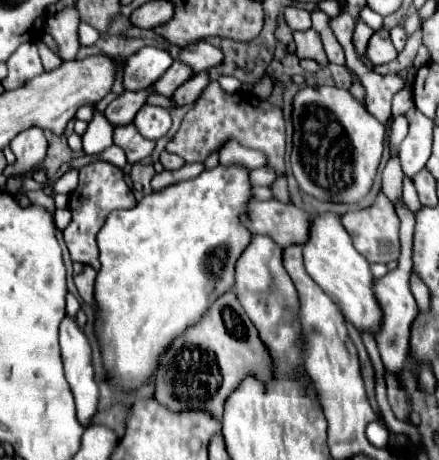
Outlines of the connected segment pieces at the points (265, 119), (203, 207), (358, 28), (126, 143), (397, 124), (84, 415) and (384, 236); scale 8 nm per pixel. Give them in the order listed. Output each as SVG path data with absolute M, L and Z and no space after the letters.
M217 81L209 83L195 105L183 117L183 123L175 137L167 143L167 151L183 157L187 163L203 163L207 155L219 149L227 139L237 139L247 149L259 149L267 155L269 167L277 171L277 181L271 185L275 199L289 203L287 181L285 181L285 121L279 107L271 105L265 99L259 99L255 93L241 89L235 93L225 93Z
M217 165L195 179L179 181L157 193L145 195L133 209L113 211L107 217L97 235L101 269L95 281L95 333L99 337L103 363L109 371L109 383L125 401L129 401L129 389L141 387L145 377L153 373L157 353L161 353L185 325L193 325L217 297L233 287L235 261L253 237L239 219L251 199L253 185L249 181L249 169L243 165Z
M357 21L357 23L355 23L355 31L353 31L353 47L355 47L359 59L361 59L369 69L373 69L373 63L367 59L365 51L367 51L367 43L369 43L369 39L371 39L373 33L375 33L375 31L373 31L369 25L365 25L363 21Z
M133 123L129 125L117 125L113 129L113 143L121 149L125 149L125 155L127 155L127 161L133 165L133 163L139 163L141 159L149 157L153 147L155 147L155 141L149 141L145 137L141 137L141 133L137 131L137 127Z
M405 115L394 117L391 128L391 146L398 153L399 145L408 133L408 121L405 119Z
M65 317L61 321L61 357L65 365L65 377L71 385L77 419L83 427L89 427L99 405L99 387L95 383L95 369L91 359L91 345L85 333L77 327L75 319Z
M379 193L379 197L375 199L375 203L369 209L357 209L357 211L345 213L341 217L341 223L347 229L347 233L351 235L355 249L369 263L387 265L389 261L399 259L399 217L383 193Z

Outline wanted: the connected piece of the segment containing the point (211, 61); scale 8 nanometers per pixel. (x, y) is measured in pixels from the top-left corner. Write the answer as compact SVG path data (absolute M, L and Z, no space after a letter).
M199 41L197 45L191 45L189 49L181 49L179 61L189 65L195 73L217 67L223 63L223 51L219 47L213 47L207 41Z

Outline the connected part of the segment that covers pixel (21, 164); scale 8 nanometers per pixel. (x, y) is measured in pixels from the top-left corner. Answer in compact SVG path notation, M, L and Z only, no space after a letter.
M27 129L19 133L11 141L11 151L15 153L15 163L7 165L3 175L5 177L23 177L41 167L45 153L47 153L47 139L41 129Z

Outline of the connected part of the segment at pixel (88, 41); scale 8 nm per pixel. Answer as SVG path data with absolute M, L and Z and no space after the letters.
M81 23L78 27L78 36L80 44L89 47L89 45L93 45L93 43L99 39L99 31L93 29L93 27L87 25L87 23Z

